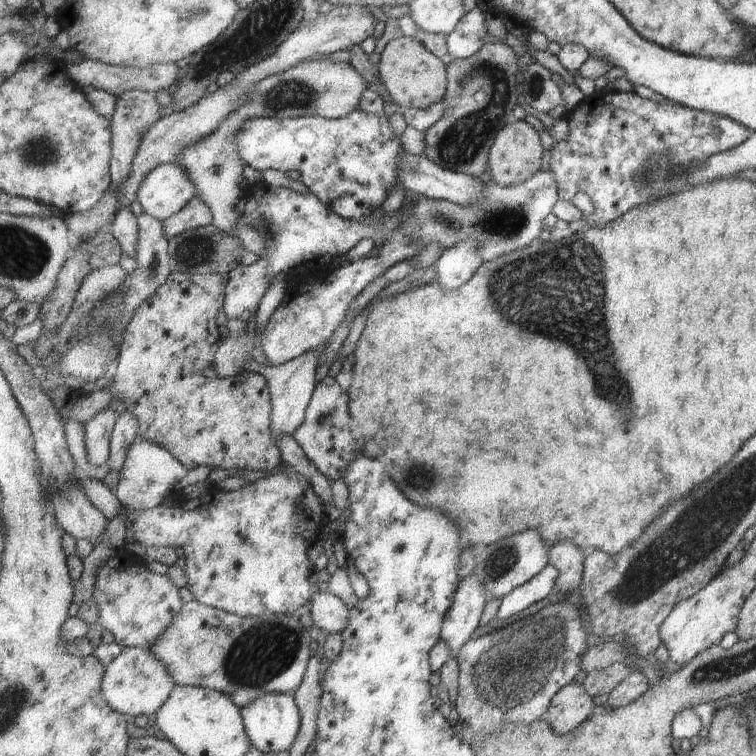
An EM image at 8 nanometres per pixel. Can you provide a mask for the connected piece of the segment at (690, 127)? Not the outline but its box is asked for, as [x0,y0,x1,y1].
[549,88,750,227]

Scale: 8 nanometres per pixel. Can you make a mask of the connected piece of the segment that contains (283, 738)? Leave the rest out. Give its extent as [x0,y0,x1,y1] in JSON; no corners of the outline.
[240,693,301,752]

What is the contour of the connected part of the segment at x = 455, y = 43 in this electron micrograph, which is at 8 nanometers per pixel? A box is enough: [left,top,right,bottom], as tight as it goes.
[448,6,489,59]

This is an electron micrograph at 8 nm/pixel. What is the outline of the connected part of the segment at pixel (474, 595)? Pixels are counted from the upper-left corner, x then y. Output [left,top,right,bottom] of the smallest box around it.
[442,573,489,658]

